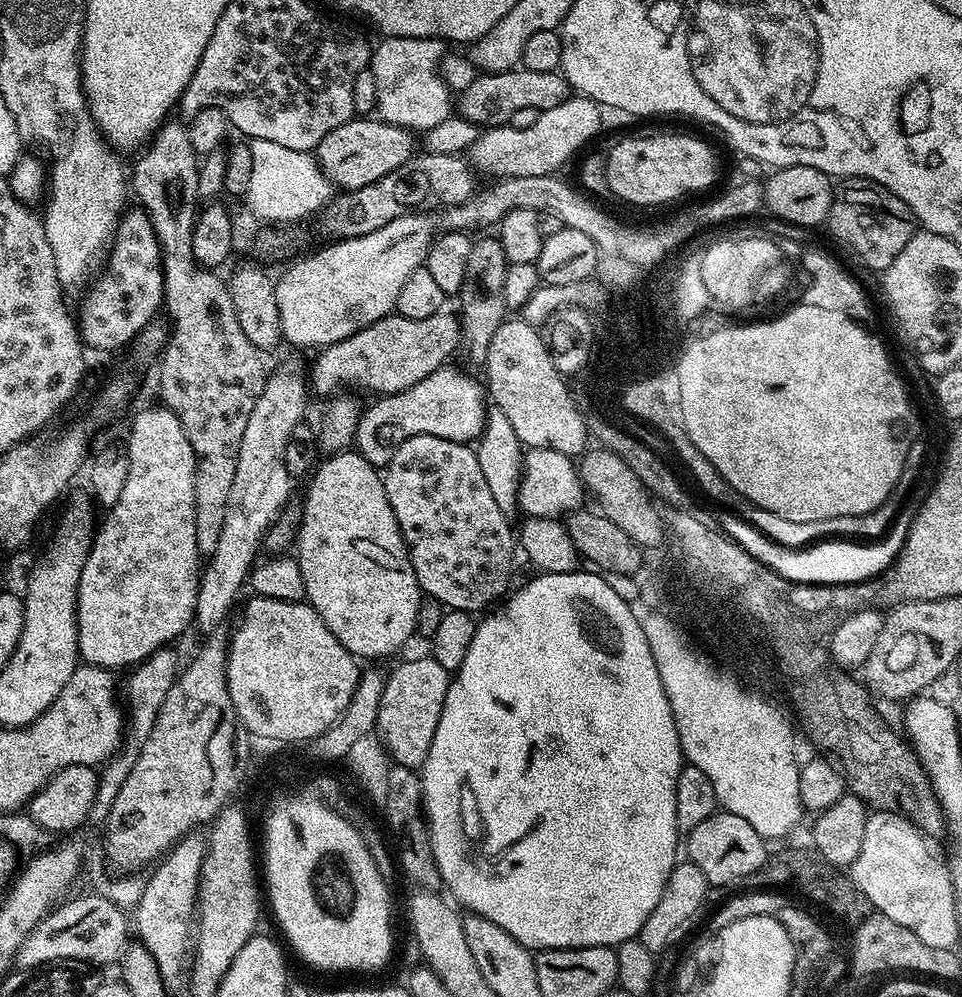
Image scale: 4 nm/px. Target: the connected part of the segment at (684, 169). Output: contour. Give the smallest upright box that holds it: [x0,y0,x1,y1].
[604,132,716,208]

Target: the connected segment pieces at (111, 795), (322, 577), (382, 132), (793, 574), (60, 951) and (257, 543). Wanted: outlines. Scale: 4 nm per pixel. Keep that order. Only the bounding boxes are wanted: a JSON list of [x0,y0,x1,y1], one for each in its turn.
[[88,646,178,825],[294,450,422,662],[314,118,414,190],[718,491,924,585],[15,894,130,968],[195,372,310,634]]

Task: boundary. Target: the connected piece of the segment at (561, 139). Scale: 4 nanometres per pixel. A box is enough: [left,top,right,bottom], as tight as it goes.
[466,94,601,178]

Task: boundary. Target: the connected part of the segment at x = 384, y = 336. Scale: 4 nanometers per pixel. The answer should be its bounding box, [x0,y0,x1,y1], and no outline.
[310,310,460,398]

